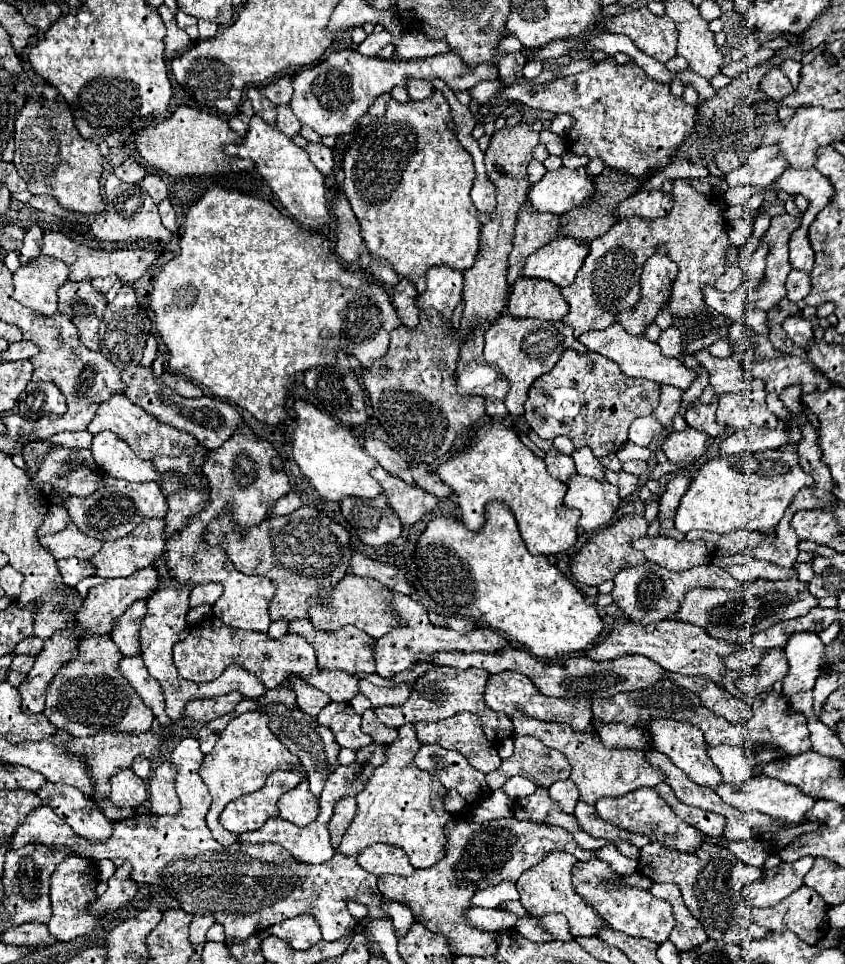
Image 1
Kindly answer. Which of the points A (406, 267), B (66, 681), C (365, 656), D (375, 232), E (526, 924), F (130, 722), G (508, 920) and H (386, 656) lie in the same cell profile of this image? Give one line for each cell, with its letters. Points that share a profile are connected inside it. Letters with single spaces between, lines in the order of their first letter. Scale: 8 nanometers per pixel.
A D
B F
C
E
G
H

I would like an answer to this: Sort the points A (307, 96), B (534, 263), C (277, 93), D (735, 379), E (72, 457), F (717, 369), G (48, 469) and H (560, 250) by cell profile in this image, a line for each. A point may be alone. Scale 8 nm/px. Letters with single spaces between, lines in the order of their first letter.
A
B H
C
D F
E G

